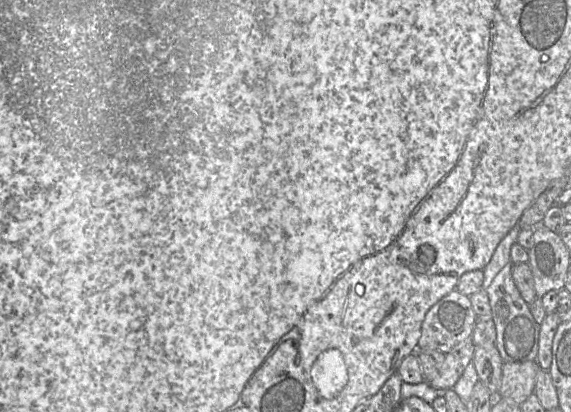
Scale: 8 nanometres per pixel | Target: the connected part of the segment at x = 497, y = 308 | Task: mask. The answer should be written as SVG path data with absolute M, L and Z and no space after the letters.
M512 265L502 268L486 289L496 329L497 347L504 363L536 362L540 324L534 319L529 304L522 298L511 274Z

